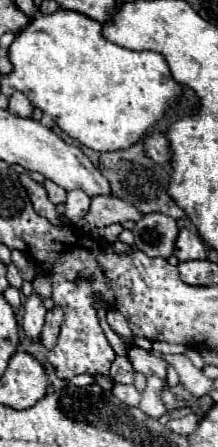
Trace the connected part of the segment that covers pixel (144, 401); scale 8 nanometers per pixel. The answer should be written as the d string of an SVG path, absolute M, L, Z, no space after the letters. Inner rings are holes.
M150 376L148 378L148 386L142 392L140 406L138 406L144 414L148 414L150 418L160 418L164 414L168 414L168 408L162 402L160 396L160 378L158 376Z

